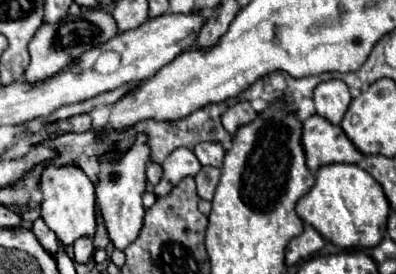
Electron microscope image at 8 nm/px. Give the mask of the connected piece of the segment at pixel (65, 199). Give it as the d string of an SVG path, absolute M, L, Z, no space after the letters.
M72 162L64 166L48 164L40 174L40 192L42 192L40 216L64 246L74 244L80 236L94 236L96 228L94 184L84 174L82 168L78 168Z

